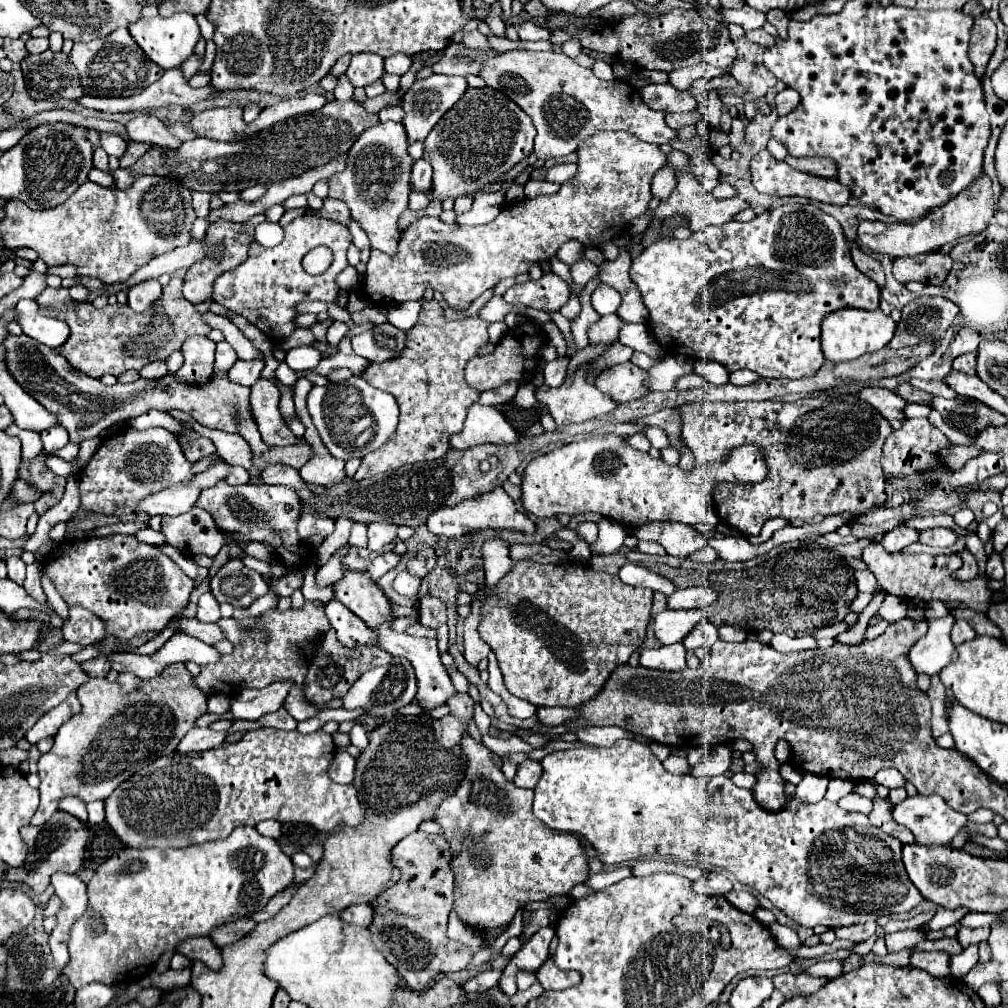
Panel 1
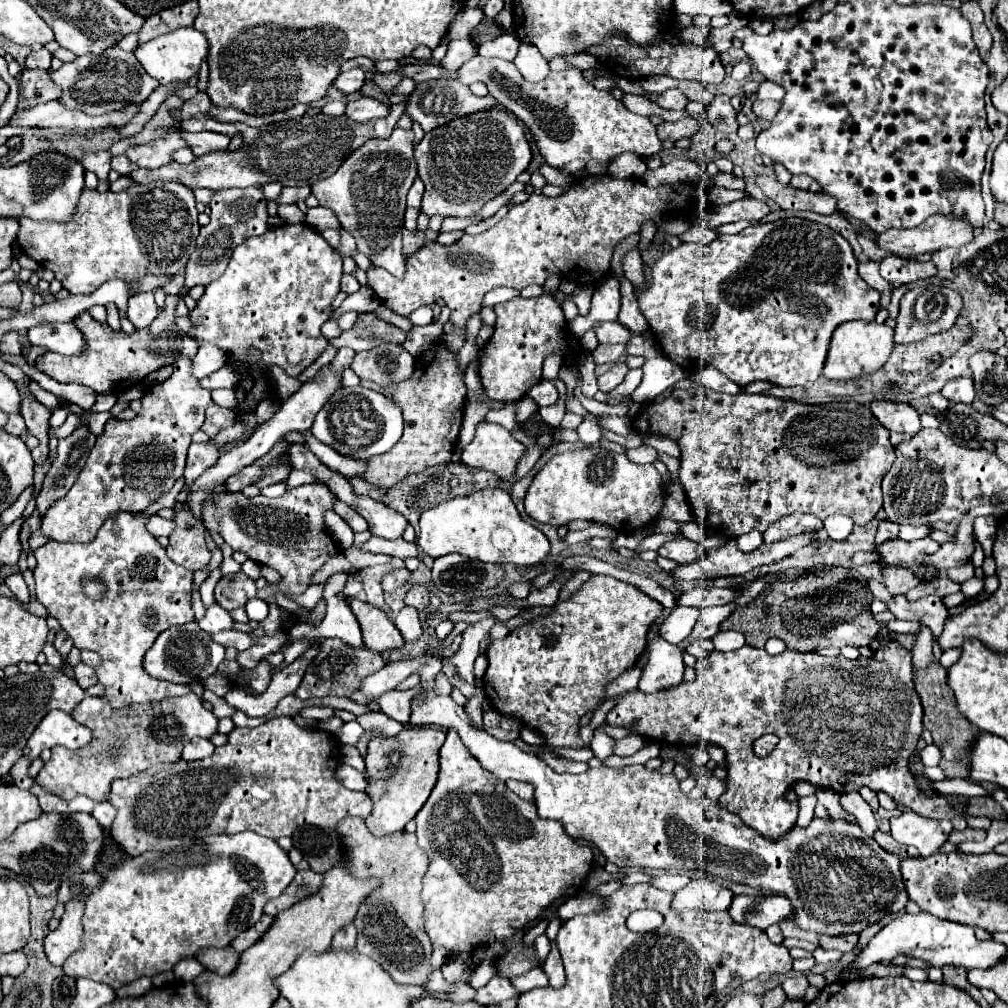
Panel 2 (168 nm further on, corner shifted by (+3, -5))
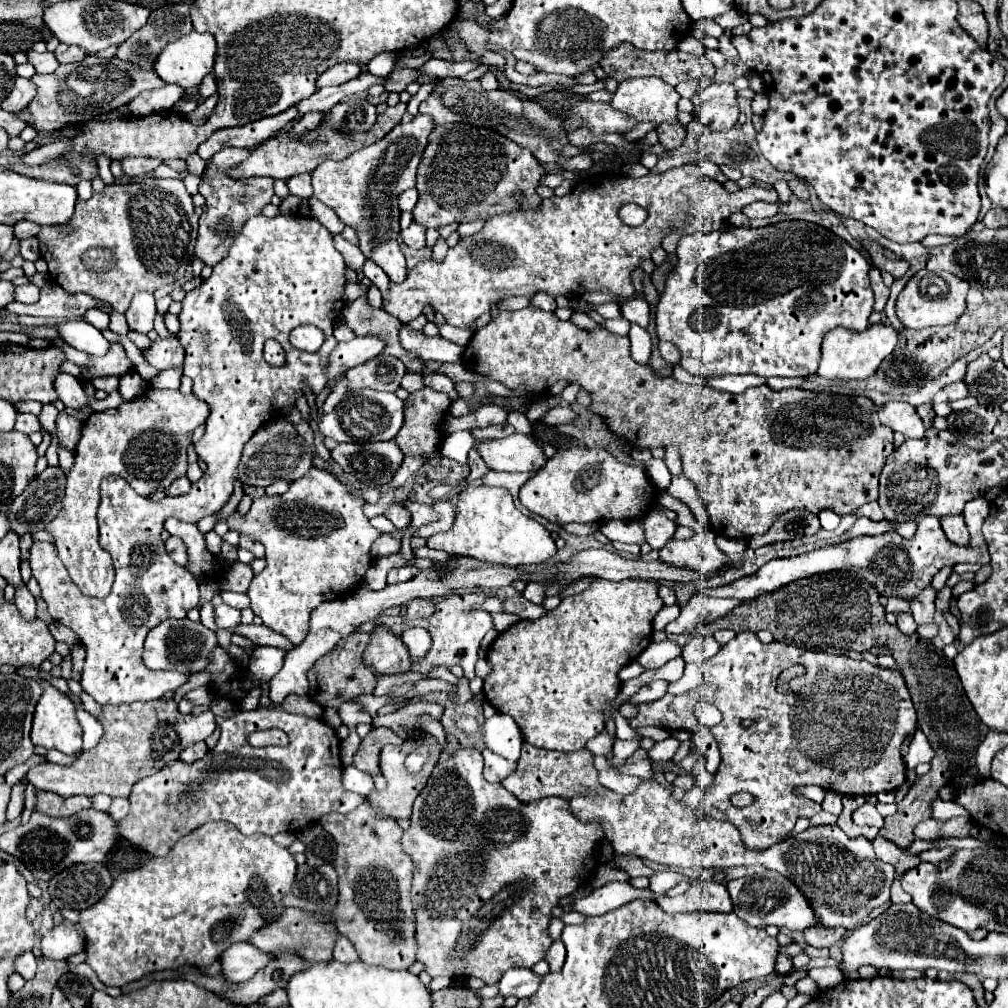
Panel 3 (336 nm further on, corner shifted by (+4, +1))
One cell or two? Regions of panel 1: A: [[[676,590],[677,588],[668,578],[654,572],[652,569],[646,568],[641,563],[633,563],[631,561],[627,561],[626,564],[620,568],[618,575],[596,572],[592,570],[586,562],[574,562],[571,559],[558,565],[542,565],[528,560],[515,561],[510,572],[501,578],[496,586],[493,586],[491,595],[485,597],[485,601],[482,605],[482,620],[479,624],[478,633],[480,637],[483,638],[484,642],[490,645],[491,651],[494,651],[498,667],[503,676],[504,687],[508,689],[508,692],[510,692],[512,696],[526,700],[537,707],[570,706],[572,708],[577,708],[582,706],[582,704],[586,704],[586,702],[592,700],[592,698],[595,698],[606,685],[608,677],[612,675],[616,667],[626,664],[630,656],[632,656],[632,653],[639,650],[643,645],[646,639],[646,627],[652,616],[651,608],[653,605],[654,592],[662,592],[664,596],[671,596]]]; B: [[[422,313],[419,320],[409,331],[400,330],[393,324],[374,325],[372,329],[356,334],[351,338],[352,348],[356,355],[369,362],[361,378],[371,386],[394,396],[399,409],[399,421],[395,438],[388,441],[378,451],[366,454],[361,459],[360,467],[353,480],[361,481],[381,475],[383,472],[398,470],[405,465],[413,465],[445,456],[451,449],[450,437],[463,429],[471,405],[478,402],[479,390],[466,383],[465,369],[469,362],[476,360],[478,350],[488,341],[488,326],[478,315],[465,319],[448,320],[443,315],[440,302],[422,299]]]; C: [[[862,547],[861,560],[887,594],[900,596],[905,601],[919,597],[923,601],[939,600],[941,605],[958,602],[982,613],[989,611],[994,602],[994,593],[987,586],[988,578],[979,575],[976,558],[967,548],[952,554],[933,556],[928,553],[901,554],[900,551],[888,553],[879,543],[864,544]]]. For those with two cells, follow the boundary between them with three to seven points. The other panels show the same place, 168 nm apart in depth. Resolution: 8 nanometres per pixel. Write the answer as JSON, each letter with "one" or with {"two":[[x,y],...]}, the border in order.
{"A":{"two":[[616,575],[625,583],[639,587],[648,587],[653,592]]},"B":{"two":[[407,331],[405,347],[397,358],[380,363],[369,363]]},"C":{"two":[[954,553],[962,561],[959,568],[952,575],[956,580],[966,581],[979,576]]}}

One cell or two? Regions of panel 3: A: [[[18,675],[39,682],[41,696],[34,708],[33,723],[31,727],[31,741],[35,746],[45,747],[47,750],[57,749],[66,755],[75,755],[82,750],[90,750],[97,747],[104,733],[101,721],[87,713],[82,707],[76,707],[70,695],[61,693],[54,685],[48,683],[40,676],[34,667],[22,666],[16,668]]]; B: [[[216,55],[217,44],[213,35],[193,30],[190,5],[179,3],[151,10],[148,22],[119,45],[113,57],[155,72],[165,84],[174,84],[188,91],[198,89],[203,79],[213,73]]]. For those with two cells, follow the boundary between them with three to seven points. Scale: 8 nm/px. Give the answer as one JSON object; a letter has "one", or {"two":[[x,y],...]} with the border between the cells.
{"A":{"two":[[77,707],[75,714],[82,730],[83,749]]},"B":{"two":[[192,29],[190,32],[170,42],[161,51],[153,65],[155,71]]}}

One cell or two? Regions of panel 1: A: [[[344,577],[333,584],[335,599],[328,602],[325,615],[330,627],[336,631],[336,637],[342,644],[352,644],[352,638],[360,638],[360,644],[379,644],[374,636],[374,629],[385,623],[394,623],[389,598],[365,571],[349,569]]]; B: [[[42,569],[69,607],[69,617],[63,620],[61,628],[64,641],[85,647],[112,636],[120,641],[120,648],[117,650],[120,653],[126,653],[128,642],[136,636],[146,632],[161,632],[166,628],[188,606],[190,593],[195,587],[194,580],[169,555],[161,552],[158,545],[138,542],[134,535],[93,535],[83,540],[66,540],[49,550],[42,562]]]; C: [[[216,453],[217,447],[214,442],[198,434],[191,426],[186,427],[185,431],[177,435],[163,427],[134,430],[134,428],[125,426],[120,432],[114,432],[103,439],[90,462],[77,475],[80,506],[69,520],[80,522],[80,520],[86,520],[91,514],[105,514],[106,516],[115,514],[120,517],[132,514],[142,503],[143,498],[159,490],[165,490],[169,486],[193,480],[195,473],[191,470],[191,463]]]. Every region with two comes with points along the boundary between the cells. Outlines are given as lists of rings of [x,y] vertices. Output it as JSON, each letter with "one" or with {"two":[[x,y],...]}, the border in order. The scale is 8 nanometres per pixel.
{"A":{"two":[[335,599],[353,611],[372,631]]},"B":{"two":[[69,607],[71,605],[82,605],[89,609],[102,622],[106,636]]},"C":{"two":[[177,435],[176,437],[183,455],[191,462]]}}

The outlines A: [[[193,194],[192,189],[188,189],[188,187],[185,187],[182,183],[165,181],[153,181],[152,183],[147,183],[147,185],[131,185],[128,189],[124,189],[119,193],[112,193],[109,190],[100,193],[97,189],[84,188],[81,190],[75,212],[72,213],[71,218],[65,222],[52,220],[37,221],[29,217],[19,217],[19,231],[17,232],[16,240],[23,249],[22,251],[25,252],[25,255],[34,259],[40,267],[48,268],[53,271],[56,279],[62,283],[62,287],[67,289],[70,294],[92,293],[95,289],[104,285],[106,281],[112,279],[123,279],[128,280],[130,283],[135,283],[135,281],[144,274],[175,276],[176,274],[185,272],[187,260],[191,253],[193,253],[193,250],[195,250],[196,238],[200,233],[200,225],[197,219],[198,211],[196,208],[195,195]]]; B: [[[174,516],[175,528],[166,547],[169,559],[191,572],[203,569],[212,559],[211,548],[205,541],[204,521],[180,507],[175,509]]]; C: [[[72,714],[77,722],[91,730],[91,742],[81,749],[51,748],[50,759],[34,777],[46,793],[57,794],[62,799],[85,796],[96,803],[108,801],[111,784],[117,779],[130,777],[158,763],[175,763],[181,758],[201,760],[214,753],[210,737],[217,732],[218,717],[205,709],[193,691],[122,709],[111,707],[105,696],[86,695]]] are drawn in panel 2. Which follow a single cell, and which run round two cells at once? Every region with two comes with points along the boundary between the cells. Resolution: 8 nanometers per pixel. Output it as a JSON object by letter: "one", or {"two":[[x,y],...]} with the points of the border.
{"A":"one","B":"one","C":{"two":[[209,738],[203,736],[191,738],[183,746],[181,751],[182,757]]}}

